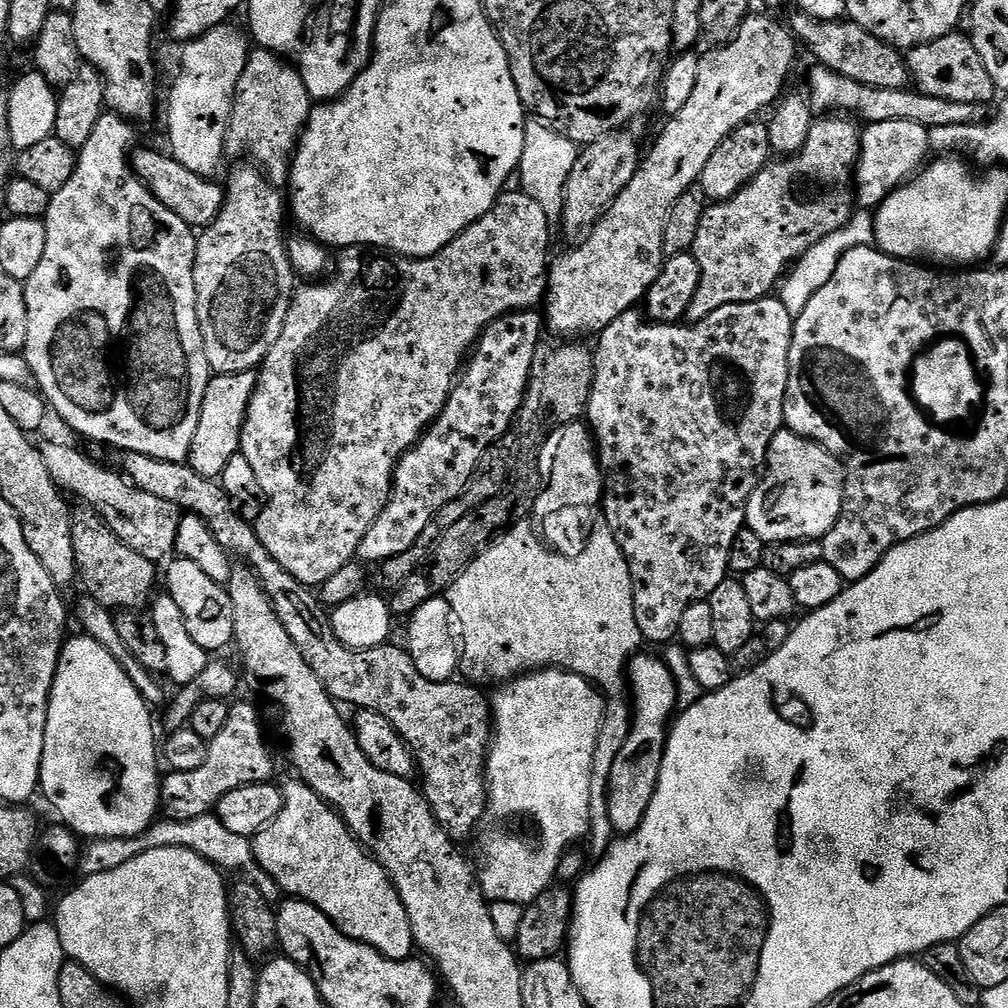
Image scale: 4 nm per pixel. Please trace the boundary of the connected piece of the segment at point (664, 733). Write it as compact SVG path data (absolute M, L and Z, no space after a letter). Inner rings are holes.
M633 655L630 661L630 696L634 701L632 729L629 730L625 745L618 752L608 776L609 816L613 833L616 834L636 832L654 798L664 757L664 745L668 742L670 721L678 708L675 678L671 670L659 655L640 655Z

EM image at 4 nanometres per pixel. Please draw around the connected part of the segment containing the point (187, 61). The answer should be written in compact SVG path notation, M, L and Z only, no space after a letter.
M225 22L183 45L180 77L168 96L167 147L171 156L182 162L186 170L194 170L194 174L199 176L215 177L226 157L232 103L250 51L249 37L245 33L244 36L232 22Z

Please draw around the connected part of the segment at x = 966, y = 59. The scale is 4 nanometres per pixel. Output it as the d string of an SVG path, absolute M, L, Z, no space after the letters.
M954 31L912 49L906 54L908 70L917 91L948 101L987 103L996 95L996 83L969 35Z

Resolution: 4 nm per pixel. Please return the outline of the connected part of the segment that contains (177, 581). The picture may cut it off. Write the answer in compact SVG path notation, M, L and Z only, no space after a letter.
M176 558L168 566L166 592L174 598L174 602L178 602L178 610L182 610L186 630L190 630L190 638L194 638L194 642L198 642L198 646L202 646L209 654L216 654L219 648L224 648L227 644L231 645L236 635L234 634L234 606L230 602L227 587L214 582L214 578L210 578L205 571L199 566L194 566L194 562L189 560Z

